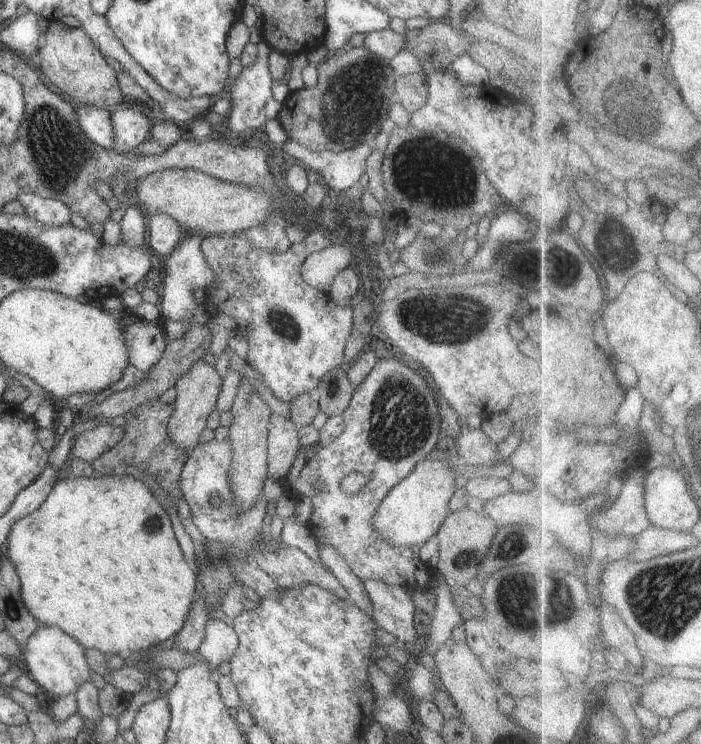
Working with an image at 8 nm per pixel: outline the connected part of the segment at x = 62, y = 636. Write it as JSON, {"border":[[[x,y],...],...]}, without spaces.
{"border":[[[39,624],[38,630],[28,636],[24,650],[22,650],[22,660],[28,666],[28,674],[36,684],[46,693],[46,697],[64,697],[75,694],[80,684],[91,681],[90,668],[84,656],[84,648],[74,639],[56,628],[56,626],[45,626]]]}

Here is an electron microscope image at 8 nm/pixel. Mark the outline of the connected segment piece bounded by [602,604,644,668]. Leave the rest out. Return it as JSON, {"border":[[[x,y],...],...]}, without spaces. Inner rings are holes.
{"border":[[[606,604],[604,612],[602,612],[602,618],[604,618],[604,640],[606,640],[606,644],[610,644],[612,649],[620,648],[628,656],[631,664],[636,664],[638,668],[642,668],[644,666],[644,656],[638,648],[634,632],[630,630],[630,626],[626,626],[622,622],[620,612]]]}

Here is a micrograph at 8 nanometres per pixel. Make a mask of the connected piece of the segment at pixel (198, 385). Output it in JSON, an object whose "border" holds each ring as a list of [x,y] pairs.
{"border":[[[202,358],[198,362],[194,362],[194,366],[188,368],[186,374],[182,374],[178,378],[178,382],[174,384],[177,396],[176,402],[173,404],[174,412],[172,412],[172,416],[168,422],[168,436],[188,456],[199,444],[198,438],[200,438],[200,434],[202,434],[204,429],[207,428],[210,414],[216,409],[222,384],[223,380],[220,378],[215,366],[206,364]]]}

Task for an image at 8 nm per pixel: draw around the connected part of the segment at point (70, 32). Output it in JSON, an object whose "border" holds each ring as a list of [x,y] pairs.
{"border":[[[50,21],[46,34],[46,46],[38,50],[33,64],[40,68],[42,76],[74,103],[90,104],[100,109],[112,110],[124,103],[117,73],[108,66],[104,56],[81,28],[69,28],[61,21]]]}

